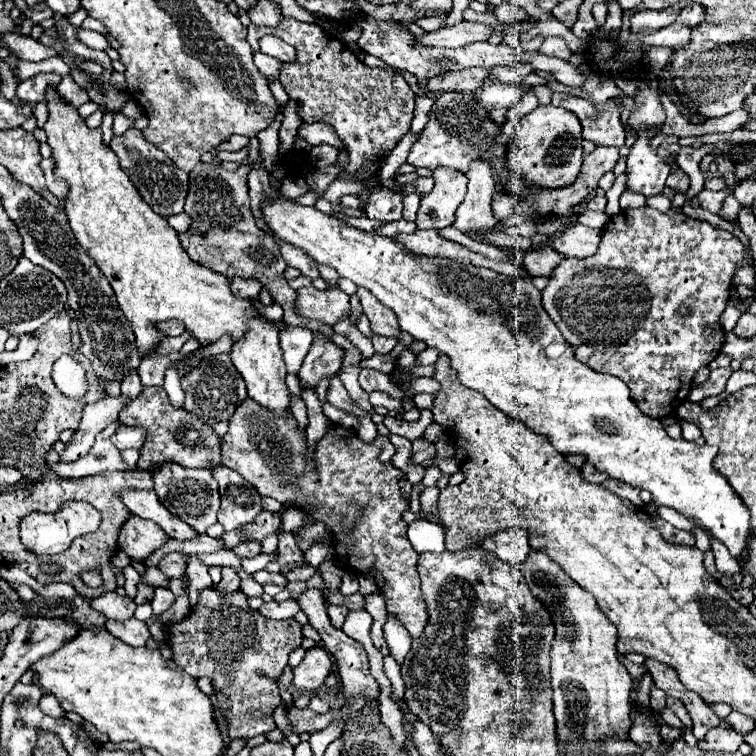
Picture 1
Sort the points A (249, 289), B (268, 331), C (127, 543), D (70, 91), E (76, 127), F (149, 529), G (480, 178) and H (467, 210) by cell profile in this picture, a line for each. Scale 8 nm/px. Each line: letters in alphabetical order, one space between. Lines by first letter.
A
B
C F
D
E
G H

